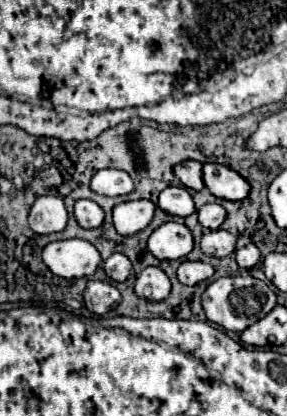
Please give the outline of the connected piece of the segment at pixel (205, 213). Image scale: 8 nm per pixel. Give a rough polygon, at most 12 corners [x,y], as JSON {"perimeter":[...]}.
{"perimeter":[[219,203],[203,205],[197,211],[199,223],[215,231],[227,211]]}

